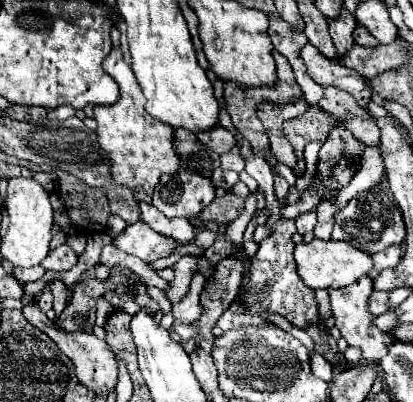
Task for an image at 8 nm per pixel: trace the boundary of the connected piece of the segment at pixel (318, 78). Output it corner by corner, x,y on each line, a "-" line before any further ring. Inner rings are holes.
306,43
300,49
300,57
306,65
306,73
318,83
318,85
332,85
338,89
348,91
362,107
368,105
370,101
370,89
364,81
364,77
360,73
354,73
352,69
344,67
342,63
330,61
328,57
324,57
318,49
314,49
314,45

